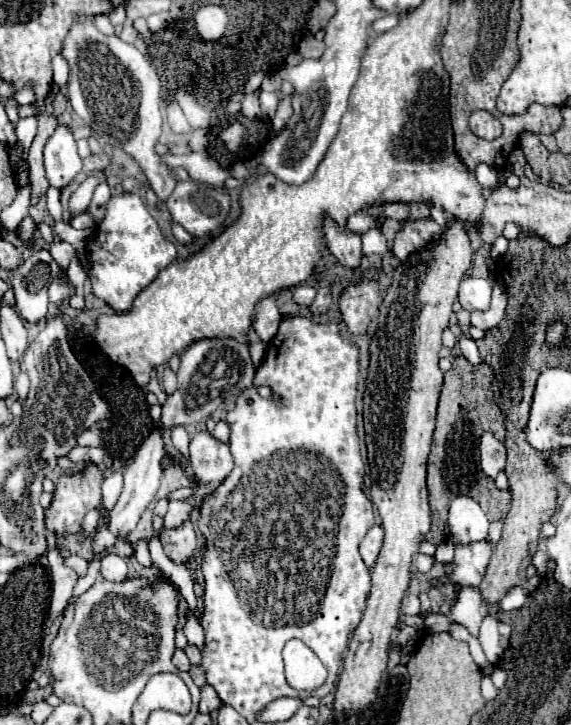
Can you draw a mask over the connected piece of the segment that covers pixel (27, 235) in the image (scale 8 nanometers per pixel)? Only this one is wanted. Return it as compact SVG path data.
M31 217L23 219L23 223L19 225L19 231L21 231L21 239L27 241L27 243L31 243L31 241L33 241L33 233L35 233L35 223L33 223L33 219L31 219Z

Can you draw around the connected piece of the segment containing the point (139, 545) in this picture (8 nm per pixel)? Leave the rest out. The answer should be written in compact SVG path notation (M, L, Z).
M137 541L135 543L135 557L141 565L151 565L151 557L149 557L149 549L147 549L147 543L145 541Z

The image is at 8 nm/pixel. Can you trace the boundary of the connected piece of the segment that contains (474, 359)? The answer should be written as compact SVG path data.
M463 333L463 335L459 337L459 349L461 349L461 353L467 357L467 361L471 361L473 365L479 365L479 363L481 363L477 345L475 345L475 341L473 341L469 335Z

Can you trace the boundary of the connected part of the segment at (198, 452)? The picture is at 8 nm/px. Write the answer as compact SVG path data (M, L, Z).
M209 431L195 433L189 445L189 451L193 459L191 467L197 479L195 499L203 501L227 479L227 475L233 469L233 457L227 445L213 439Z

